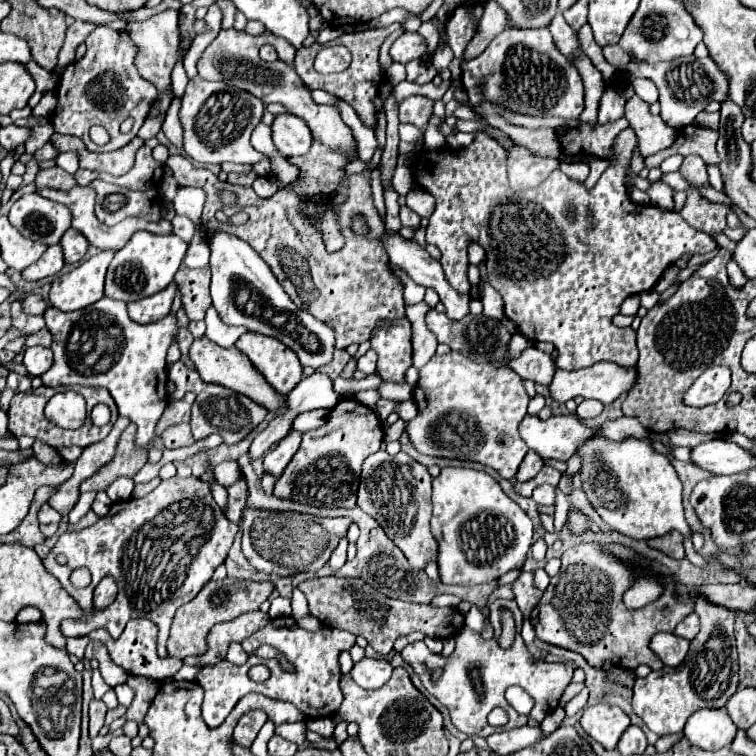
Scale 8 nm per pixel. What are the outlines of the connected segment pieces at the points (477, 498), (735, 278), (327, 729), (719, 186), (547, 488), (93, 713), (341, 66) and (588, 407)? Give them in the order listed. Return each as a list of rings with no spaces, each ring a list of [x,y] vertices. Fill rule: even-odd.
[[[442,468],[440,476],[434,478],[432,482],[434,494],[432,494],[432,520],[430,520],[430,530],[432,536],[438,542],[438,574],[442,584],[482,584],[490,580],[498,580],[502,574],[518,568],[522,570],[528,550],[534,544],[532,540],[532,520],[520,510],[516,502],[512,502],[498,482],[480,470],[470,470],[470,468]]]
[[[730,260],[728,262],[728,278],[730,278],[730,284],[736,288],[740,288],[740,286],[744,286],[746,282],[748,282],[748,278],[742,274],[742,270],[740,270],[740,266],[734,262],[734,260]]]
[[[318,717],[306,721],[307,728],[320,734],[322,737],[329,737],[334,733],[334,723],[330,717]]]
[[[708,166],[708,182],[714,190],[722,192],[724,190],[724,184],[722,184],[722,174],[718,170],[718,166]]]
[[[542,484],[534,490],[532,494],[534,502],[536,504],[544,504],[544,506],[552,506],[554,504],[554,498],[556,498],[556,486],[550,486],[550,484]]]
[[[92,700],[89,704],[89,737],[96,738],[100,728],[104,726],[106,716],[106,704],[102,700]]]
[[[326,46],[316,56],[314,68],[318,72],[342,72],[350,66],[350,62],[352,62],[352,54],[344,46],[330,46],[330,48]]]
[[[584,400],[582,404],[578,404],[578,410],[576,410],[576,416],[578,418],[594,418],[602,412],[602,404],[596,402],[596,400]]]

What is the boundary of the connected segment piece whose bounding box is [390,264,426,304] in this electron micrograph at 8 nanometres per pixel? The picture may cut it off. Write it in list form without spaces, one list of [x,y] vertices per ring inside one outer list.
[[[390,264],[390,266],[392,266],[392,272],[398,276],[398,280],[400,280],[402,286],[404,286],[404,302],[406,302],[406,304],[418,304],[418,302],[422,302],[426,288],[424,288],[424,286],[418,286],[418,284],[416,284],[404,270],[400,270],[398,266],[394,266],[394,264]]]

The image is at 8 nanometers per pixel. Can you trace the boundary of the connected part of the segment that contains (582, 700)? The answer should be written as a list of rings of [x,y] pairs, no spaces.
[[[582,688],[568,704],[566,704],[566,716],[574,716],[576,712],[580,712],[584,706],[586,706],[586,700],[588,700],[588,690],[586,688]]]

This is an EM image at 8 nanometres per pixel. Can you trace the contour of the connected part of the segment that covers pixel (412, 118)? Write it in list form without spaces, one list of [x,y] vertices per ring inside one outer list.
[[[410,96],[400,103],[399,119],[402,123],[415,124],[418,128],[426,128],[432,116],[432,100],[426,96]]]

